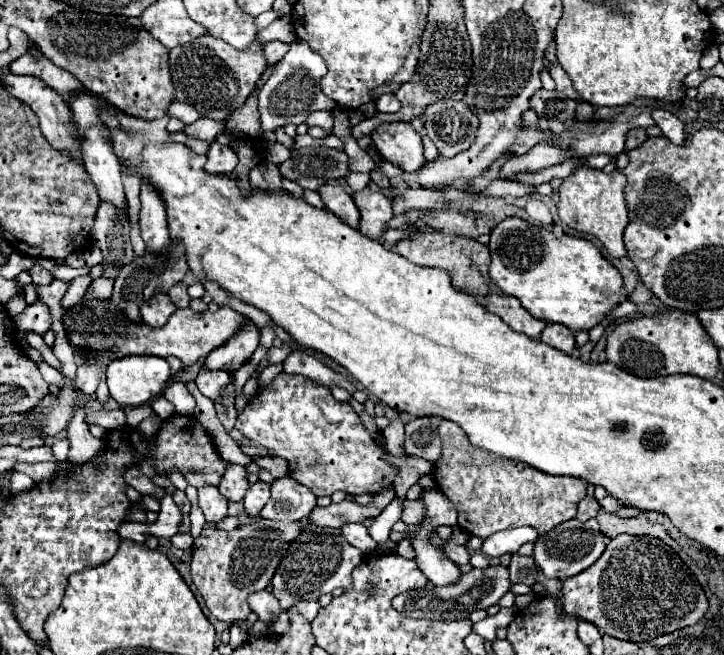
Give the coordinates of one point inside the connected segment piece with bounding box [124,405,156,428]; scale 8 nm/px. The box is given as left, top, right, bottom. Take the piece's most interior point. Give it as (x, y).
(135, 415)

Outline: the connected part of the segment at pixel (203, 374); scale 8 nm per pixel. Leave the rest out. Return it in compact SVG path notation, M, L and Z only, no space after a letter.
M200 369L200 373L196 375L196 385L200 389L200 393L212 401L216 401L220 397L220 389L226 387L226 383L230 381L228 377L228 371L224 369L216 369L216 371L210 371L210 369Z

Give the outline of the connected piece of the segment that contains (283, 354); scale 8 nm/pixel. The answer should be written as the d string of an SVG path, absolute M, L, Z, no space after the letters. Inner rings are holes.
M282 343L282 347L271 347L268 350L268 359L270 363L283 363L284 360L292 353L290 343Z

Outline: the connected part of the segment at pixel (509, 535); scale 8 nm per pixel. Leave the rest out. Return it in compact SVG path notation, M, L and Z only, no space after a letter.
M518 527L518 529L508 529L508 531L500 531L494 533L492 537L484 539L482 545L482 553L486 557L502 557L502 555L514 555L520 545L528 543L528 541L536 541L538 539L538 531L532 527Z

